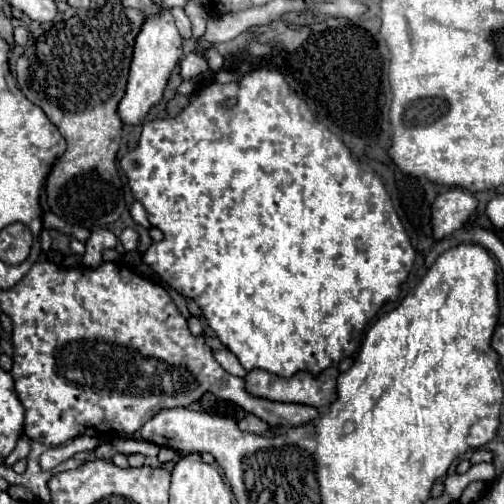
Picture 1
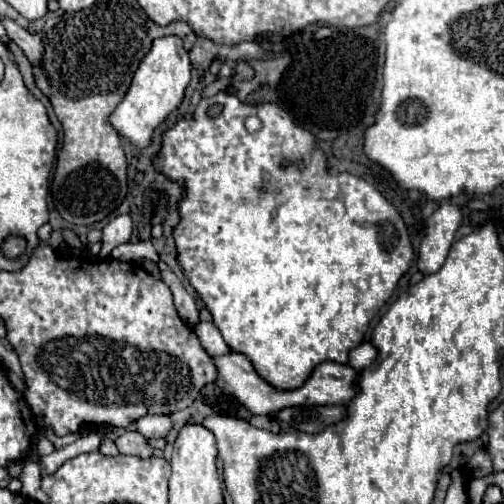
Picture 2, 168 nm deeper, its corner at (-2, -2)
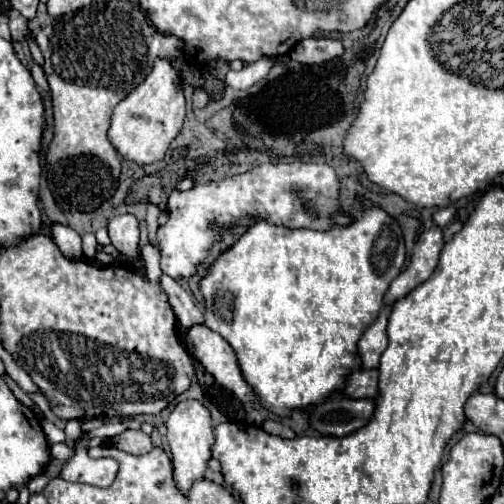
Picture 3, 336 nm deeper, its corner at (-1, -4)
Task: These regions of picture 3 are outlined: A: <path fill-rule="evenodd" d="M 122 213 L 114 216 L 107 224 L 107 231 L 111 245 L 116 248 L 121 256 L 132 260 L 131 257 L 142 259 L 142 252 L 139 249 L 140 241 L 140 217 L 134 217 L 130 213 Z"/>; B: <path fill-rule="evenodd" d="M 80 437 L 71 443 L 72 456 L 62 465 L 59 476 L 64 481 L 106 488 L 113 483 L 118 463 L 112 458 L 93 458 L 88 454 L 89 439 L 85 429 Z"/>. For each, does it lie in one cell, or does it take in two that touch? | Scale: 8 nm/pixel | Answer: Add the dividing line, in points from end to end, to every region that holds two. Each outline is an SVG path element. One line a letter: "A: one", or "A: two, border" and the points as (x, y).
A: one
B: one

